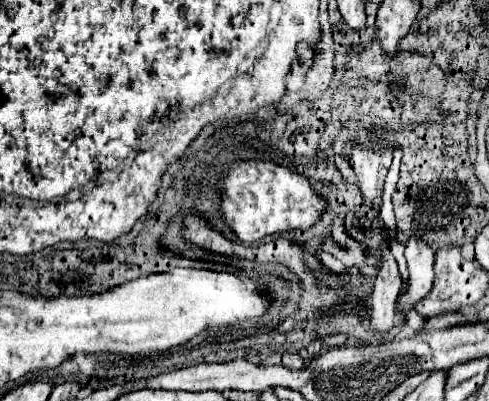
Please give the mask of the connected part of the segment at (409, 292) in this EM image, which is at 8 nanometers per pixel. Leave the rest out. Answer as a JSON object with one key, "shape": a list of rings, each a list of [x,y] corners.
{"shape":[[[410,238],[404,256],[408,260],[408,286],[398,296],[398,326],[406,326],[406,312],[414,310],[414,306],[428,296],[434,280],[434,252],[422,240]]]}

